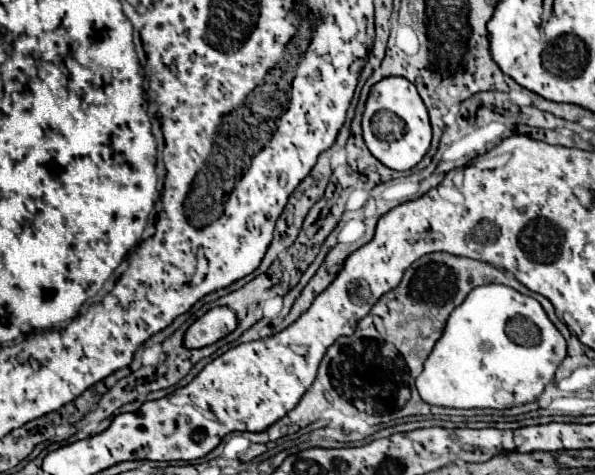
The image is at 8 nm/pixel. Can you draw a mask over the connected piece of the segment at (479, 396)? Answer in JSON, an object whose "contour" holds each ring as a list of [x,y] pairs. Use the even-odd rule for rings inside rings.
{"contour":[[[480,285],[452,311],[416,387],[428,405],[510,409],[536,401],[564,357],[566,341],[534,297],[506,285]],[[482,343],[488,343],[488,349],[482,349]]]}

